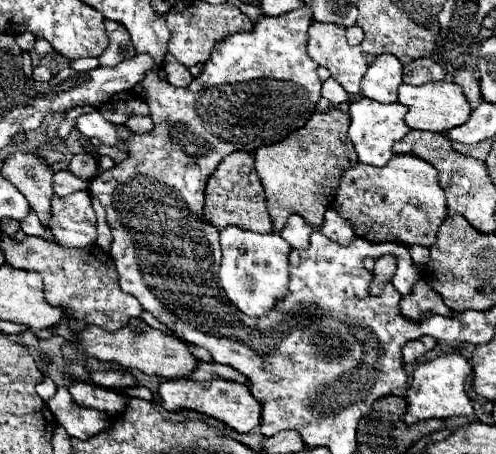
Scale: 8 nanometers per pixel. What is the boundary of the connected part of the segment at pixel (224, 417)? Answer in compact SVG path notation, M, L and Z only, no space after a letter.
M215 378L209 382L193 382L193 380L165 380L159 386L161 404L169 412L179 410L193 410L211 418L217 418L225 426L229 426L235 432L251 432L259 426L261 420L261 402L253 398L249 388L239 382Z

